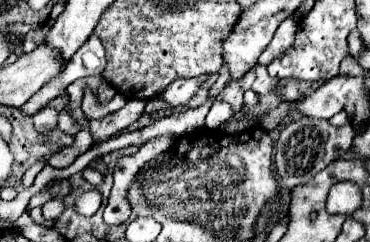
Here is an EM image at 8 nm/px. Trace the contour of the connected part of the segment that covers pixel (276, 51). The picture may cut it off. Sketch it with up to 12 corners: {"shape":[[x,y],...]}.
{"shape":[[293,17],[277,28],[273,42],[259,56],[259,64],[271,64],[293,46],[297,23]]}

